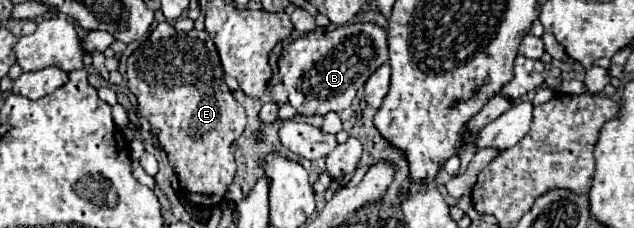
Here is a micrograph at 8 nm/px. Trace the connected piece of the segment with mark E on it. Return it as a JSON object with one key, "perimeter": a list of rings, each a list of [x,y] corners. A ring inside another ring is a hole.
{"perimeter":[[[169,22],[157,24],[157,28],[149,34],[149,38],[129,56],[127,60],[127,84],[129,90],[137,96],[139,114],[145,116],[151,124],[151,130],[163,144],[171,166],[179,176],[179,184],[187,198],[201,208],[217,206],[227,186],[235,176],[235,158],[231,154],[231,144],[245,130],[245,110],[233,98],[231,90],[223,82],[223,68],[219,62],[217,48],[209,34],[203,30],[177,32]]]}

